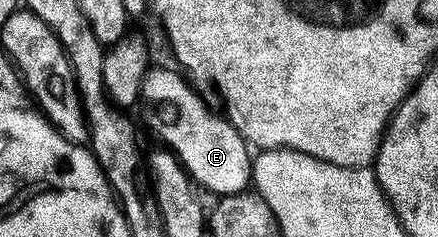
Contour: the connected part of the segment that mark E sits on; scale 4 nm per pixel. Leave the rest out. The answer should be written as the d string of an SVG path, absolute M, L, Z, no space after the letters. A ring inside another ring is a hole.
M151 67L142 80L141 99L144 104L146 100L146 116L155 134L162 139L159 141L177 156L195 185L205 191L217 193L220 197L247 191L252 180L251 149L225 115L218 113L217 116L190 89L191 81L181 71L178 72Z

